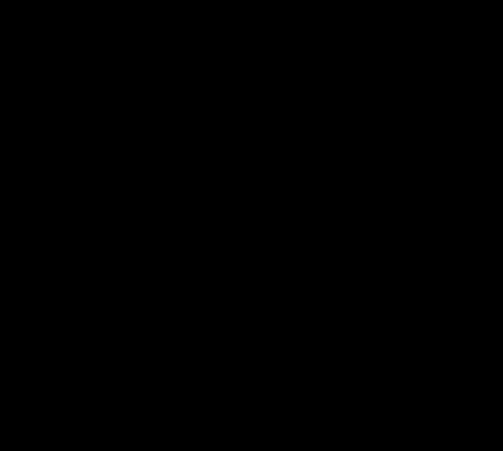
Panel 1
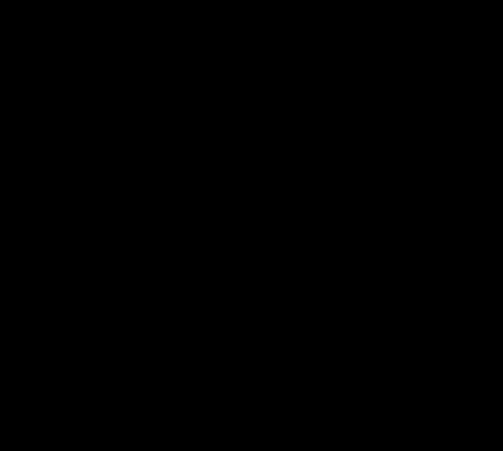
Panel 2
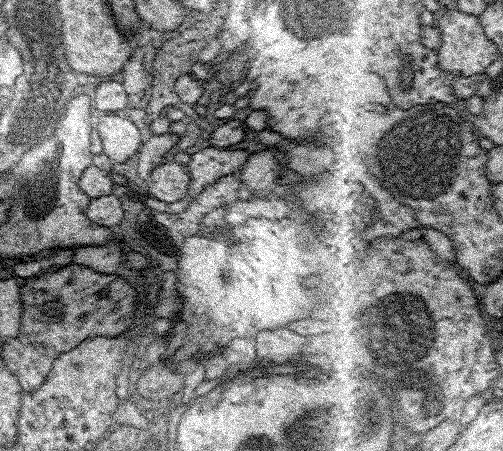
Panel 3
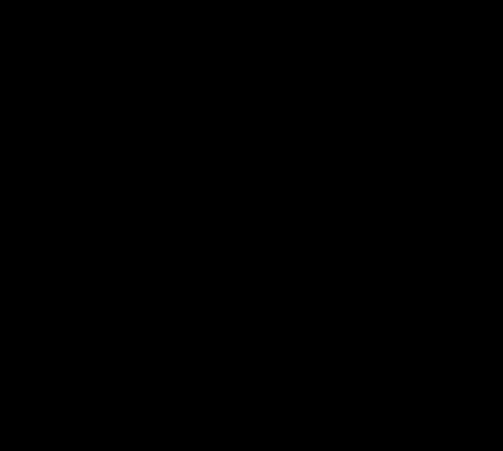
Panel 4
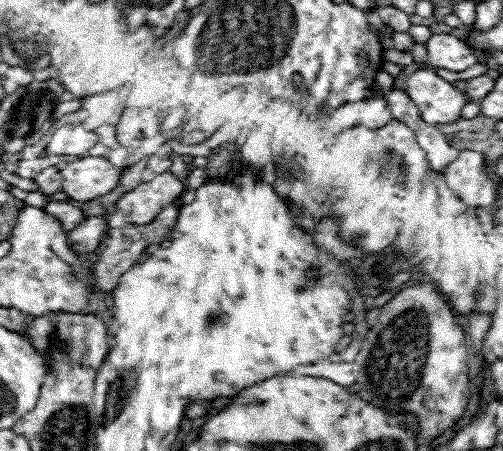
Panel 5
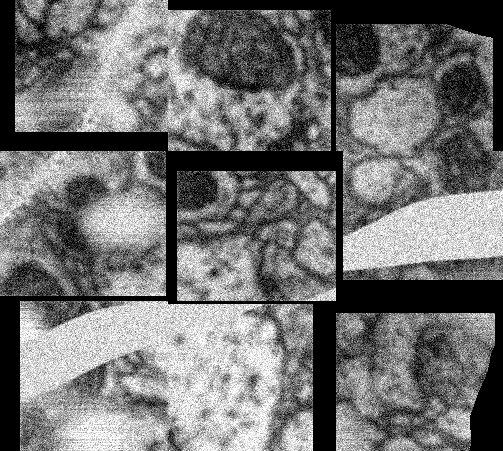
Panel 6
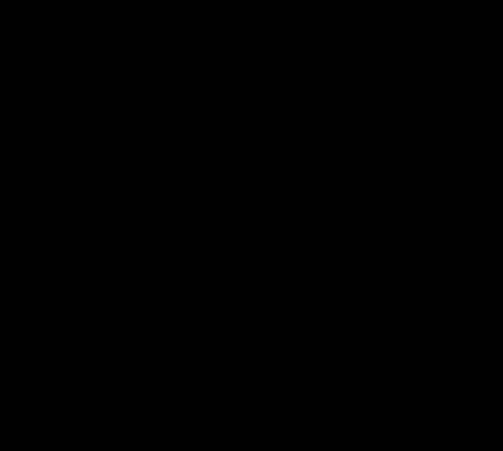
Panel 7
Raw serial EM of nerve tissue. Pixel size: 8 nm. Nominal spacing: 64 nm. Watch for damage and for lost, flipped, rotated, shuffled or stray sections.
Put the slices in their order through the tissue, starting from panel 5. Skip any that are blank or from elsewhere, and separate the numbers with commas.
5, 6, 3

